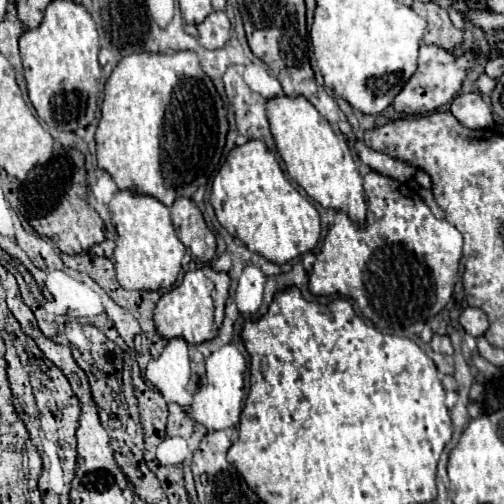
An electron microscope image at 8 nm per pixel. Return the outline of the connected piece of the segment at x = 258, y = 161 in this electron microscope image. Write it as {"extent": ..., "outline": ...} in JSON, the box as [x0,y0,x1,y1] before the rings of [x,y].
{"extent":[210,140,320,264],"outline":[[[248,140],[244,146],[232,148],[226,162],[218,170],[212,182],[210,204],[214,206],[218,222],[232,234],[238,236],[252,252],[262,254],[266,260],[276,264],[286,264],[296,256],[312,250],[320,238],[320,216],[318,210],[304,198],[284,176],[276,156],[266,148],[262,140]]]}

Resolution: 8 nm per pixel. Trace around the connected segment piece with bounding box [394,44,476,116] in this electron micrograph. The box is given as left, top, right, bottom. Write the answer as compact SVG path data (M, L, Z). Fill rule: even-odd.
M422 44L420 46L420 58L418 58L418 70L412 74L408 84L402 88L402 92L394 98L394 110L404 112L408 116L424 116L440 106L448 104L460 90L464 78L468 72L476 66L476 52L464 52L456 56L450 50L442 50L434 44Z

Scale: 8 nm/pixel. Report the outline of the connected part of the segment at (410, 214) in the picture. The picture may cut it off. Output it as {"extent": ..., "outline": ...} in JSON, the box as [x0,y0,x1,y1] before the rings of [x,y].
{"extent":[310,172,462,330],"outline":[[[368,172],[364,176],[364,192],[368,196],[368,212],[366,212],[366,220],[362,226],[358,226],[356,222],[352,222],[344,212],[336,212],[334,216],[334,224],[330,226],[326,238],[324,238],[324,246],[322,246],[322,252],[316,256],[316,262],[314,262],[314,268],[312,268],[312,274],[310,274],[310,292],[316,294],[316,296],[344,296],[344,298],[350,298],[358,304],[360,312],[366,316],[366,318],[374,318],[380,322],[380,326],[386,330],[386,328],[394,328],[396,324],[400,326],[410,326],[410,324],[416,324],[416,322],[422,322],[426,318],[434,318],[452,298],[452,290],[454,290],[454,284],[456,284],[456,278],[458,278],[458,266],[460,266],[460,256],[462,256],[462,234],[446,220],[438,220],[430,208],[424,204],[424,200],[418,196],[416,190],[412,190],[410,186],[406,188],[404,182],[398,182],[398,180],[392,180],[384,174],[378,174],[378,172]]]}

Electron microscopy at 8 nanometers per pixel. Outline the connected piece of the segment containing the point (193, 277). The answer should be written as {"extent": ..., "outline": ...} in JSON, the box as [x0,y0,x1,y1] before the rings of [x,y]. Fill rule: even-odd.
{"extent":[154,266,230,344],"outline":[[[210,266],[196,268],[184,274],[180,286],[172,292],[166,292],[154,310],[156,330],[164,338],[184,338],[188,344],[202,344],[218,336],[218,330],[224,320],[224,302],[228,298],[230,278],[226,272],[216,272]]]}

